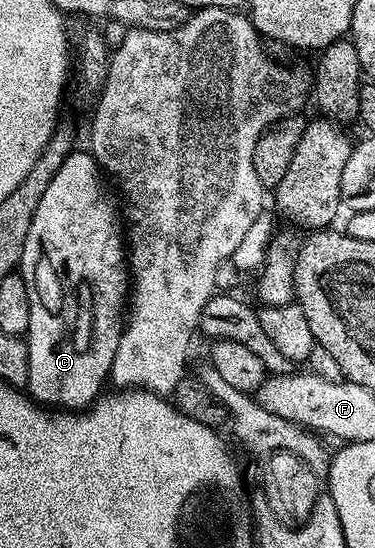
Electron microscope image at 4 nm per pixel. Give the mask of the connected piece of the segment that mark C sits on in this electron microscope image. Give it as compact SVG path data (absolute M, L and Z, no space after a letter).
M74 150L63 161L40 198L23 246L19 274L27 285L31 301L31 321L27 332L27 391L38 404L53 409L85 409L102 394L101 386L110 378L115 349L119 349L123 320L127 315L127 300L131 295L127 243L123 238L119 211L113 208L104 182L103 172L92 154L88 150Z

